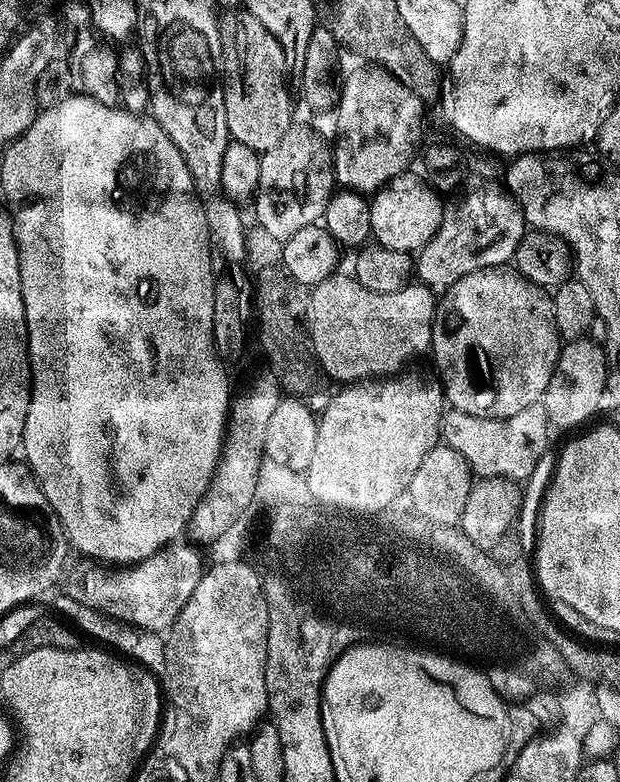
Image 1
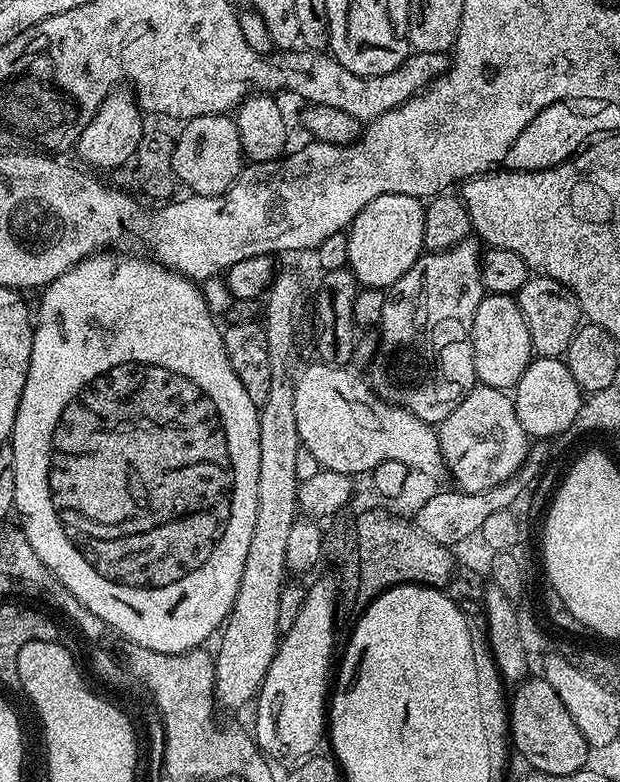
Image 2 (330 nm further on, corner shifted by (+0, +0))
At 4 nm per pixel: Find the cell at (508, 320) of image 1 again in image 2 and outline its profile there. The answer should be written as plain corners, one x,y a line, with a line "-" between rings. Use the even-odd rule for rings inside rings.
485,295
478,306
472,323
472,349
474,350
474,370
477,381
491,388
511,389
534,358
530,330
522,310
511,296

